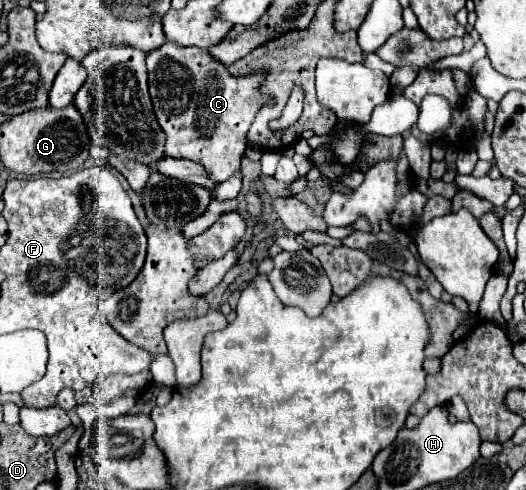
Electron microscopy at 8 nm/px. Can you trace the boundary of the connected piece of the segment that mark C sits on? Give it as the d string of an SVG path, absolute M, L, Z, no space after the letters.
M165 42L157 50L147 54L147 70L149 70L149 94L153 102L153 112L157 122L165 134L165 156L185 158L201 164L213 182L225 182L233 174L239 174L241 156L247 148L245 134L257 114L257 108L263 104L257 76L235 78L227 72L227 68L217 62L207 50L183 48L173 42Z

